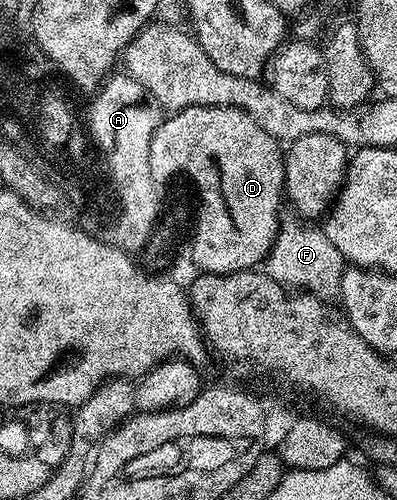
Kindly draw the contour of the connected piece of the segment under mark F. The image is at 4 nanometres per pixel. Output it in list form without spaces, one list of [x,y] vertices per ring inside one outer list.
[[[303,219],[284,220],[280,224],[271,251],[265,258],[265,272],[268,277],[278,281],[280,285],[291,291],[310,291],[322,294],[322,289],[338,290],[339,281],[343,277],[345,262],[341,251],[329,243],[322,228],[313,226]]]

